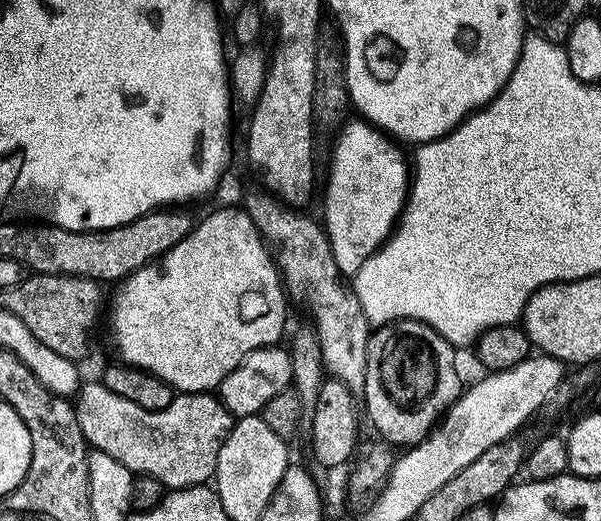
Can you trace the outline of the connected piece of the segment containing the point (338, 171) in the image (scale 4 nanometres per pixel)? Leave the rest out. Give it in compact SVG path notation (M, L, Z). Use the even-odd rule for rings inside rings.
M348 121L337 134L339 139L331 154L331 175L327 178L327 199L323 202L322 218L331 241L333 256L337 260L337 268L341 268L345 276L354 276L363 267L365 260L373 257L376 250L385 245L387 239L394 234L399 219L403 217L409 183L413 178L413 170L409 158L403 155L402 145L388 138L382 130L375 129L370 122L354 121Z

